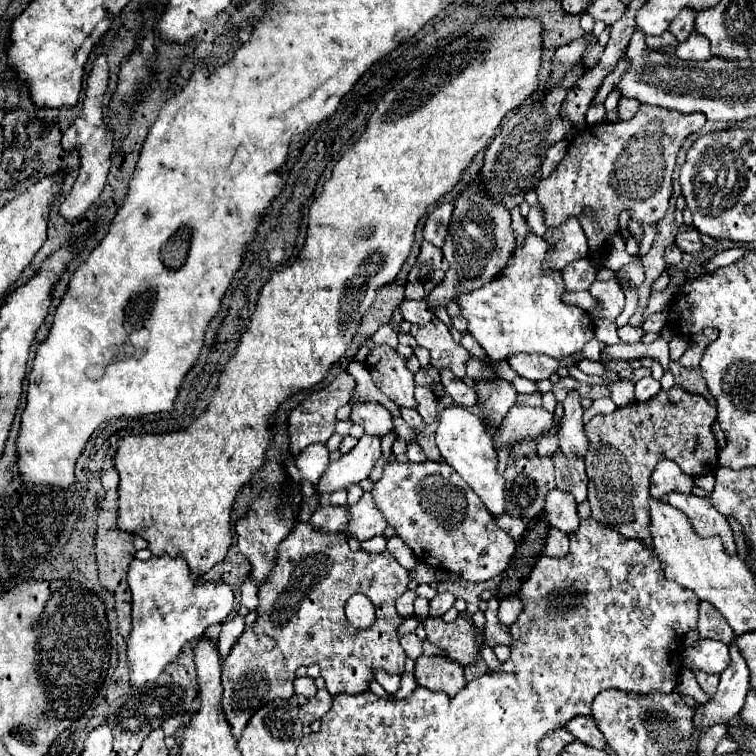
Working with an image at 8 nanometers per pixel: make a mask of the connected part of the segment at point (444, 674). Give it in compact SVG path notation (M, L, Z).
M420 655L416 659L416 681L430 691L444 691L454 697L464 685L464 667L446 655Z

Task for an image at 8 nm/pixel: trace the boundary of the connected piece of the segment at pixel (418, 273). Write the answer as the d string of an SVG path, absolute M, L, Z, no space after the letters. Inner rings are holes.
M424 241L420 247L420 255L408 273L406 281L406 299L426 299L428 293L444 279L448 271L448 263L438 247Z

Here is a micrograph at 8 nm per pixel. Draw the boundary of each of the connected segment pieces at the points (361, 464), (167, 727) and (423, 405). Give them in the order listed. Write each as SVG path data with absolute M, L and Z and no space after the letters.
M362 435L350 453L342 455L338 461L332 461L322 473L318 483L318 495L350 487L352 483L360 483L370 475L370 469L380 457L380 437Z
M174 715L169 717L162 724L162 729L166 737L174 736L181 727L181 715Z
M416 387L414 397L416 397L416 403L418 403L416 411L422 415L424 423L426 425L434 423L438 419L438 399L434 397L434 393L424 389L424 387Z

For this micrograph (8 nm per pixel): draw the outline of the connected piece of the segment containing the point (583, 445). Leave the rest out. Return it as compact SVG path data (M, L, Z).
M572 389L562 405L564 405L564 419L558 431L560 449L566 457L584 457L588 449L588 439L584 435L584 423L582 423L584 407L580 403L580 393Z

